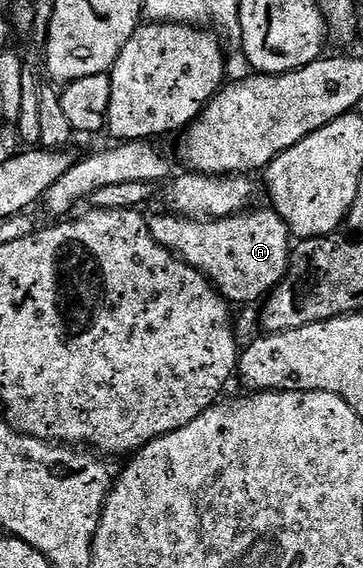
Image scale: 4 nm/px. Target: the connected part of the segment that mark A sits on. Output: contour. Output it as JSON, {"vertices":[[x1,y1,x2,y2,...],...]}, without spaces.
{"vertices":[[245,209,223,217,189,217,167,213,149,218,147,224,158,245,201,271,229,304,252,305,255,299,260,301,271,295,287,275,288,257,294,246,286,221,282,221,277,211,252,210]]}

